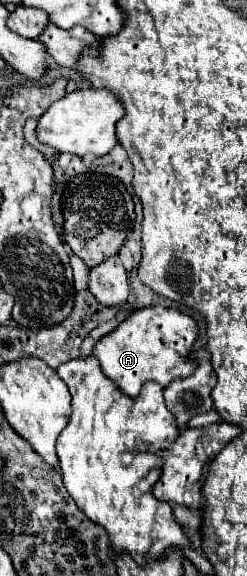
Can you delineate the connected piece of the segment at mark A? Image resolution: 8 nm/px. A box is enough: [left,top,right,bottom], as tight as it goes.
[93,306,197,398]

